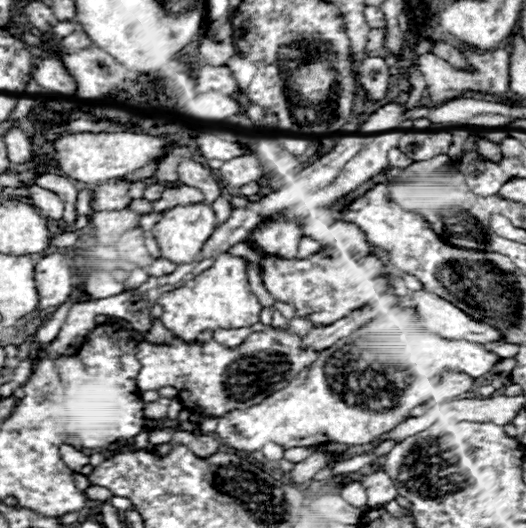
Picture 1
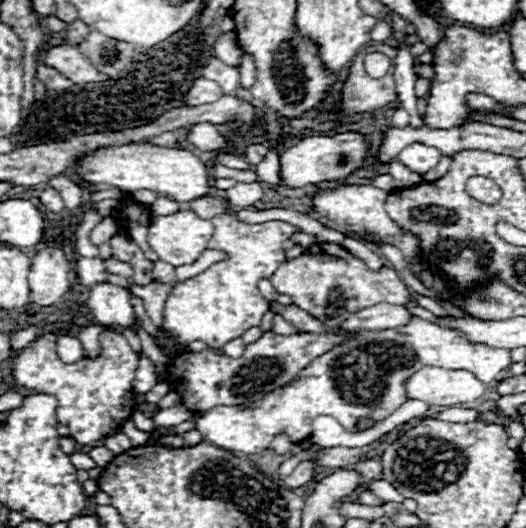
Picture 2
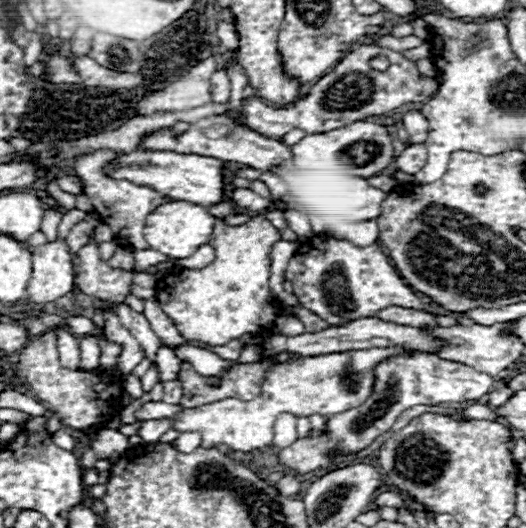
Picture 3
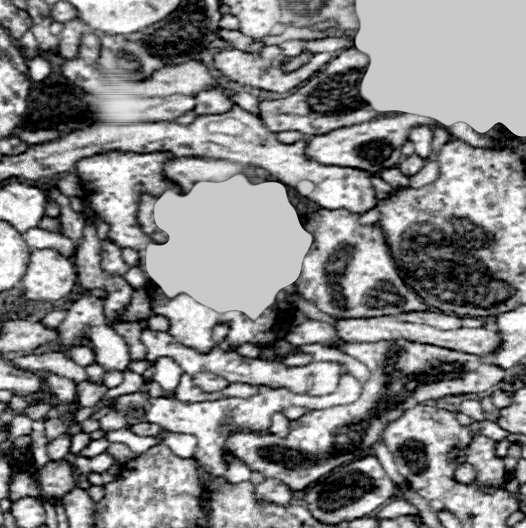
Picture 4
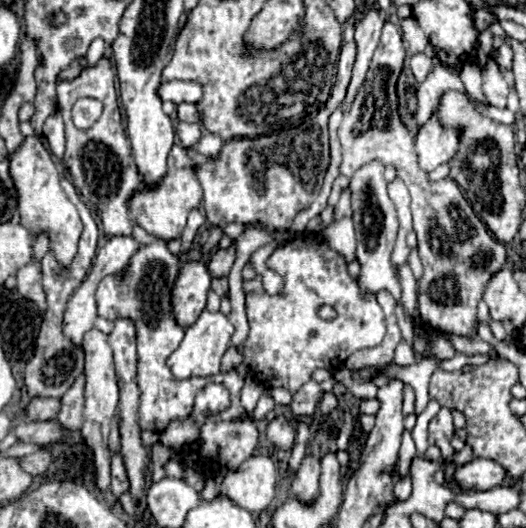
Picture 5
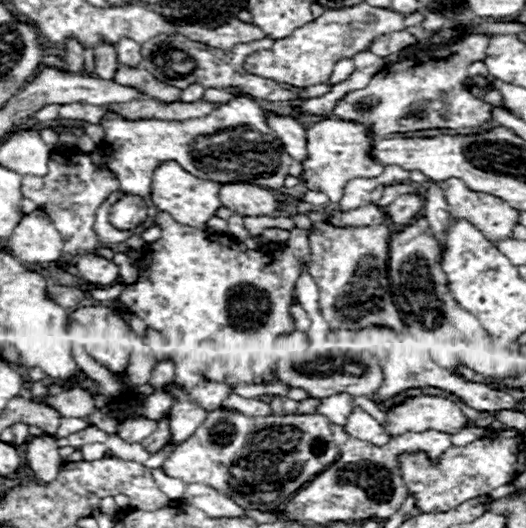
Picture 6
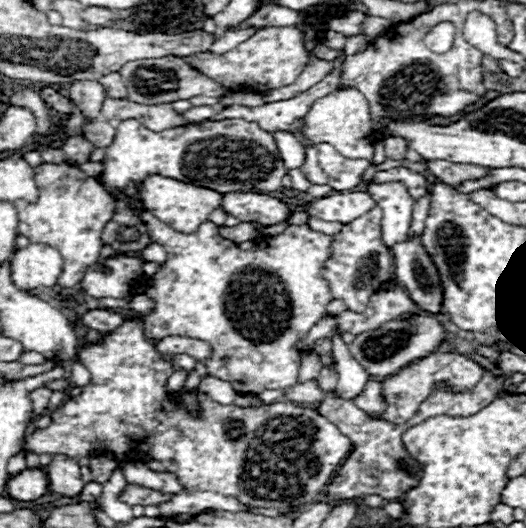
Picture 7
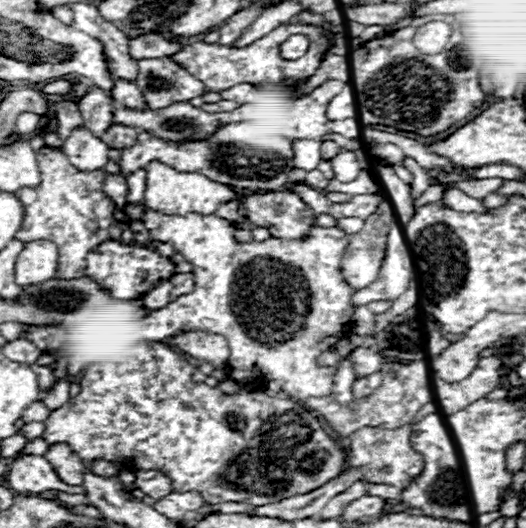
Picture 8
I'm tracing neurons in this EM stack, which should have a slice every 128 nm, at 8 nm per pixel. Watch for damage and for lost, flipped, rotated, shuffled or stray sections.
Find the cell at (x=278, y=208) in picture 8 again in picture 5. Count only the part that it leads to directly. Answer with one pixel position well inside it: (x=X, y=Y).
(x=191, y=297)

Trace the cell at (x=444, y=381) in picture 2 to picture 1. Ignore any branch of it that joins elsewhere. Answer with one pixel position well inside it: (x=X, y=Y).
(x=452, y=384)

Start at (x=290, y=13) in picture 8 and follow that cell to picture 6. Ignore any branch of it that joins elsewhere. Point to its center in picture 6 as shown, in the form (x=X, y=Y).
(x=179, y=62)

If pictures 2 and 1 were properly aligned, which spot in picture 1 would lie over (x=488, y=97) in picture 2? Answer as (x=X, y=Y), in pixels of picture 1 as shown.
(x=485, y=106)

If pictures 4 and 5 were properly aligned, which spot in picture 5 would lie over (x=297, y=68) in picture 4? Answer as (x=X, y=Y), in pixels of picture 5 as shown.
(x=71, y=211)

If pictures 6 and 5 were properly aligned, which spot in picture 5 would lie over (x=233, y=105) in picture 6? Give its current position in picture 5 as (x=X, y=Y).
(x=105, y=296)

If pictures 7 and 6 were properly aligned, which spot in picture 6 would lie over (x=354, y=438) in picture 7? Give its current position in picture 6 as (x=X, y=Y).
(x=332, y=449)

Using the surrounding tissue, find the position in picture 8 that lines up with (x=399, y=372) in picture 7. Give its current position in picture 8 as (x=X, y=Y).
(x=413, y=369)

